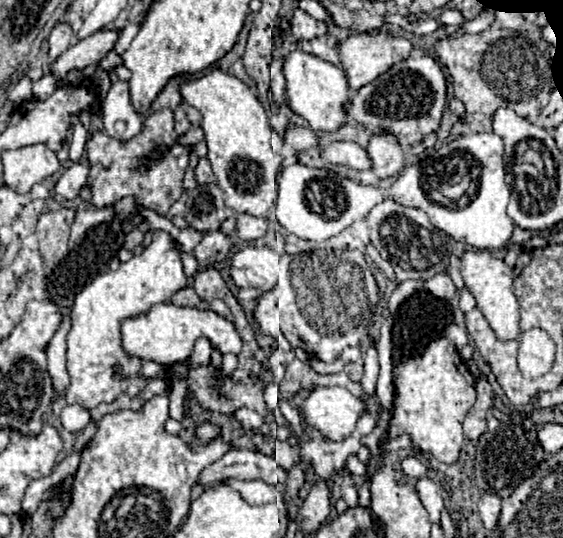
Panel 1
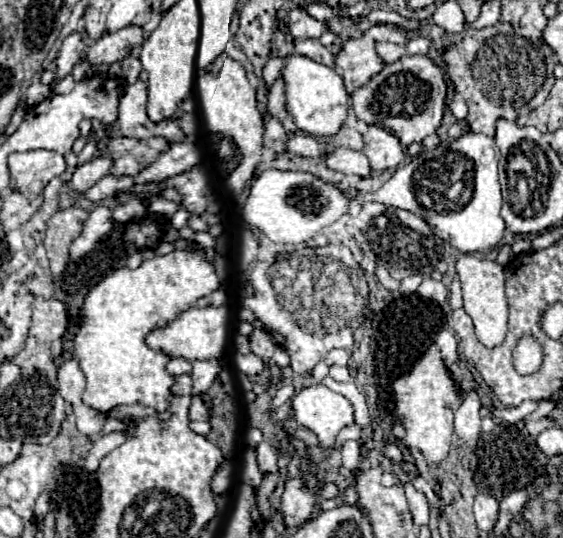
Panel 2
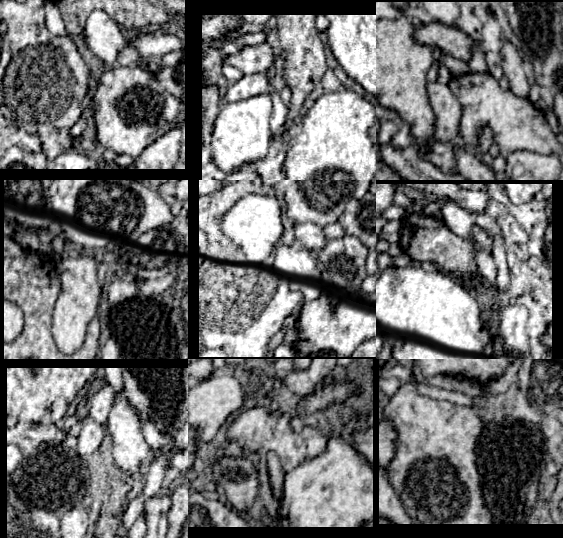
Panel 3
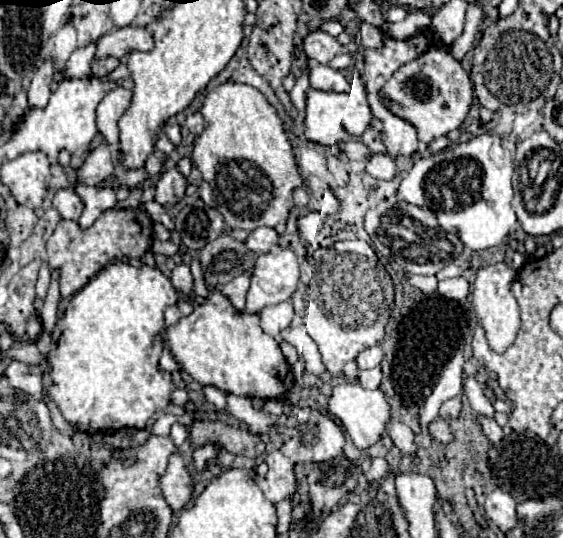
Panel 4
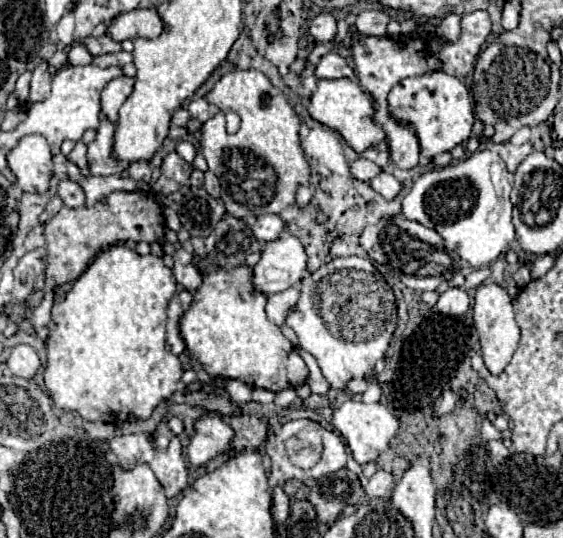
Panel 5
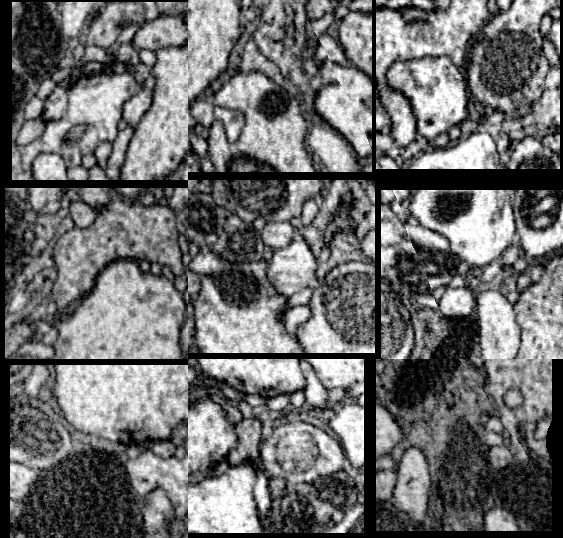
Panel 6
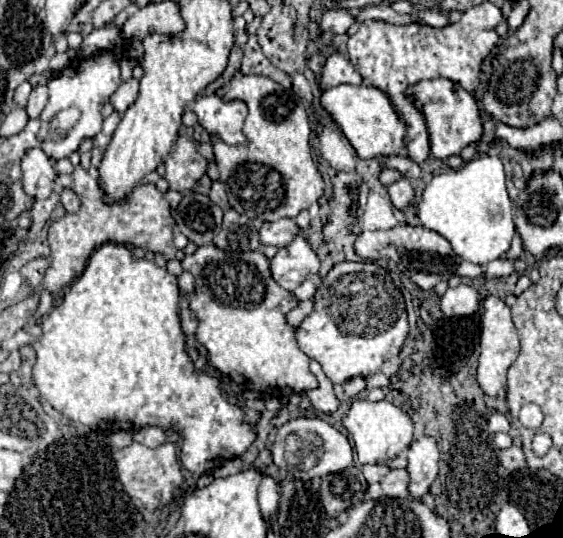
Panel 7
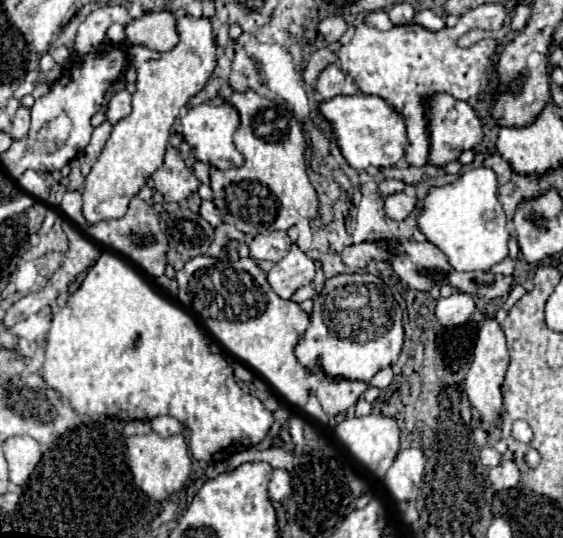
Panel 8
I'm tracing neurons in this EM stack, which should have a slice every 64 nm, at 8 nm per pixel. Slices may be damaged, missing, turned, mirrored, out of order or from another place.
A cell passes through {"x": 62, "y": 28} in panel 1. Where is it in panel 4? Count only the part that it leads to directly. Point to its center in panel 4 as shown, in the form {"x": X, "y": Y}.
{"x": 38, "y": 94}

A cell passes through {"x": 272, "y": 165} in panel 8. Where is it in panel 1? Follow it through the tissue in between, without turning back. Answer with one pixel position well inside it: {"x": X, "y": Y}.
{"x": 238, "y": 137}

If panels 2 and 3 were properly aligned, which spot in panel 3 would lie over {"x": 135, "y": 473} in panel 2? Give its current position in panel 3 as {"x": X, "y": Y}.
{"x": 455, "y": 434}

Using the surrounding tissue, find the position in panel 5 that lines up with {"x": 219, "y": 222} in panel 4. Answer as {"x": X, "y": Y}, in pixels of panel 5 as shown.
{"x": 221, "y": 207}

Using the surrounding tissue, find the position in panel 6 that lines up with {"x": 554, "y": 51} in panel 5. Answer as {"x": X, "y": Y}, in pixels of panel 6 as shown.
{"x": 546, "y": 31}

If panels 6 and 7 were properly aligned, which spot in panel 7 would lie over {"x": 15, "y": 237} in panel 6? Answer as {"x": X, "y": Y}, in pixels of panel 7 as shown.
{"x": 6, "y": 220}

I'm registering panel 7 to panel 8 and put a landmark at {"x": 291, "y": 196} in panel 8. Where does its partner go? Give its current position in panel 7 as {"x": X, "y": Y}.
{"x": 303, "y": 184}

